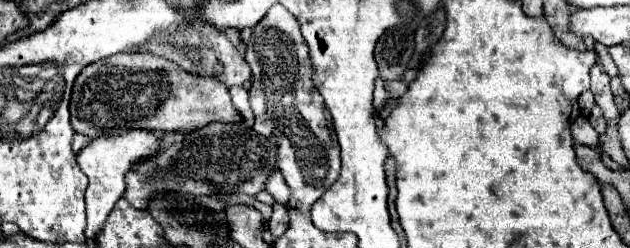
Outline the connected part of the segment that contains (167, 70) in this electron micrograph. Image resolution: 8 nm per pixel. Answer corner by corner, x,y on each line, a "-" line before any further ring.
117,53
109,59
87,65
75,79
69,111
73,129
91,139
125,135
131,129
189,133
211,121
243,121
231,103
225,83
213,77
193,75
177,63
153,53

